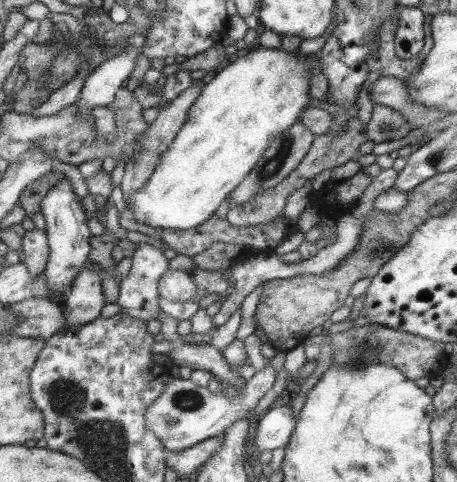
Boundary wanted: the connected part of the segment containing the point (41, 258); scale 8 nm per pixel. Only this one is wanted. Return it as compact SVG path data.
M33 228L22 232L20 262L27 266L31 276L39 276L44 272L48 261L48 244L44 230Z

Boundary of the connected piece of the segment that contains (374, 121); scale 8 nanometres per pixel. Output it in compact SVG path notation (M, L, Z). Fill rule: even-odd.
M373 105L371 119L364 129L364 134L366 139L379 144L379 142L403 138L412 128L399 112L385 106Z

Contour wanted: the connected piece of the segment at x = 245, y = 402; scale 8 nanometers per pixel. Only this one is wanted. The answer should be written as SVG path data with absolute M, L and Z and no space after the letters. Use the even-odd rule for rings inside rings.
M267 362L259 372L247 372L244 386L237 396L226 400L220 391L211 393L189 380L172 378L164 385L164 390L157 399L145 407L145 426L153 432L167 452L180 452L206 438L218 436L239 417L250 416L259 398L272 388L275 377L276 373Z

